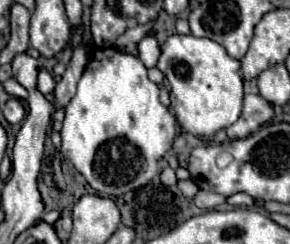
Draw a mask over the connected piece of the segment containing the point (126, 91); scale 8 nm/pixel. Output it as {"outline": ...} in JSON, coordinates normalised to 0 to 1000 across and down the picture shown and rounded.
{"outline":[[[328,201],[266,340],[266,381],[224,439],[210,529],[210,635],[300,734],[355,807],[410,807],[507,758],[548,709],[548,652],[590,611],[610,553],[603,471],[555,430],[548,357],[514,332],[507,275],[459,225],[403,201]]]}

